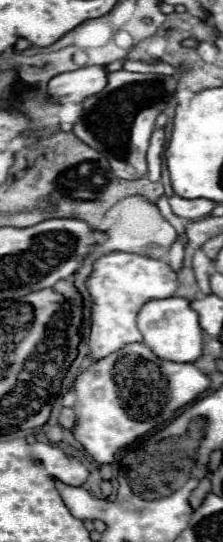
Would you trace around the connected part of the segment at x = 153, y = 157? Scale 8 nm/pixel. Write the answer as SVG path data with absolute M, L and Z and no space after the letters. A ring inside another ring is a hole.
M156 129L150 139L150 147L148 147L148 179L150 181L160 181L164 143L166 143L164 131Z

